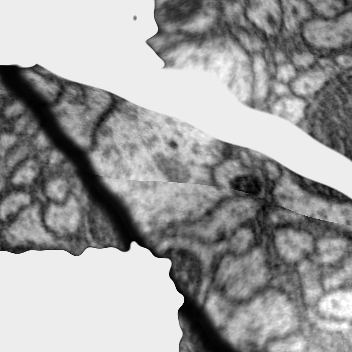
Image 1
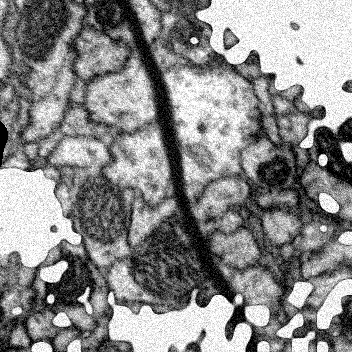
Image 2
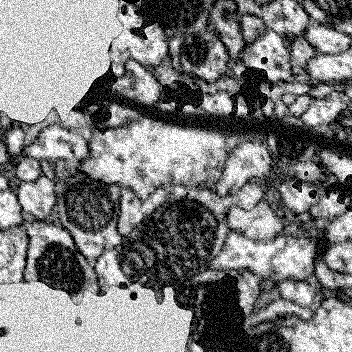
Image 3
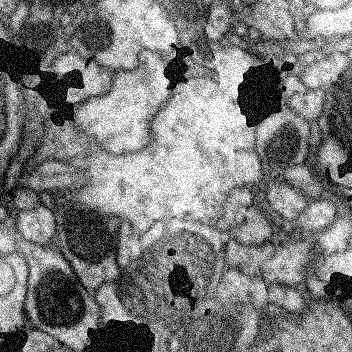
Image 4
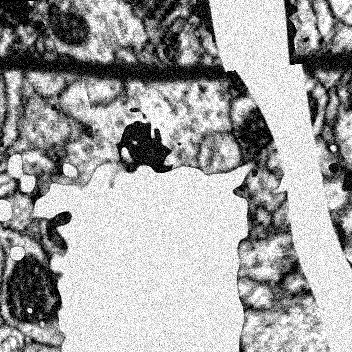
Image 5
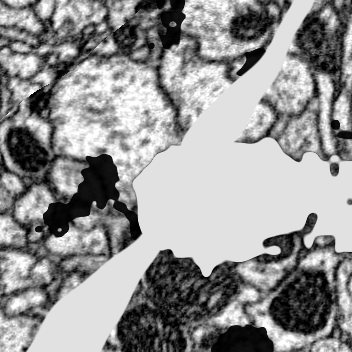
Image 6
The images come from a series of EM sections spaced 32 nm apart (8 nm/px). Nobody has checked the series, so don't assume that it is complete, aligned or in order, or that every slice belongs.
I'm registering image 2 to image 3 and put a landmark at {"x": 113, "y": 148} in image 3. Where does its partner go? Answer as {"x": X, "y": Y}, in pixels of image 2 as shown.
{"x": 131, "y": 151}

